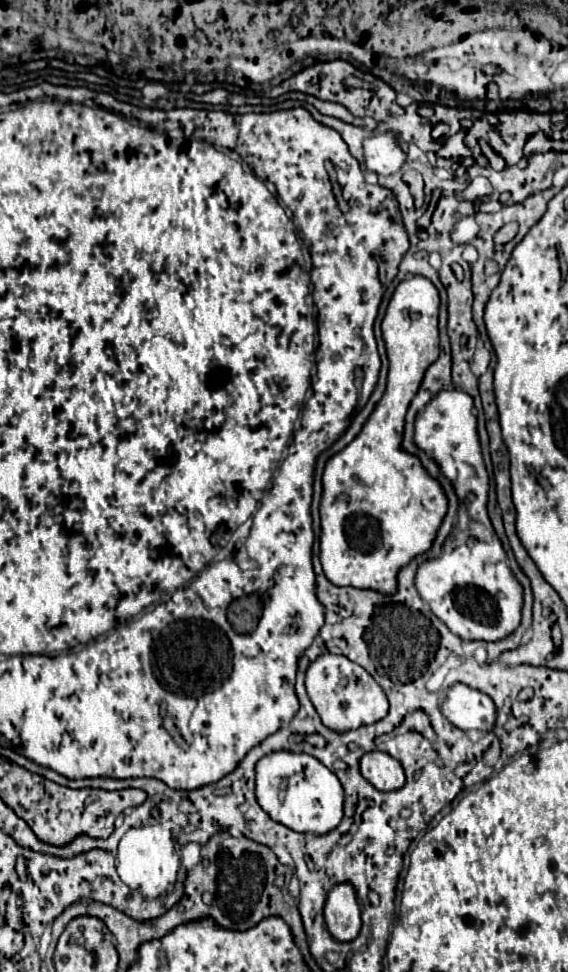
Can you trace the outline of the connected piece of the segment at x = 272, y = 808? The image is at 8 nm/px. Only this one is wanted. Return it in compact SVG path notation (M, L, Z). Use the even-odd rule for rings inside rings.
M273 752L263 756L257 766L257 802L259 806L283 826L297 832L327 834L343 820L345 792L339 778L309 754Z

